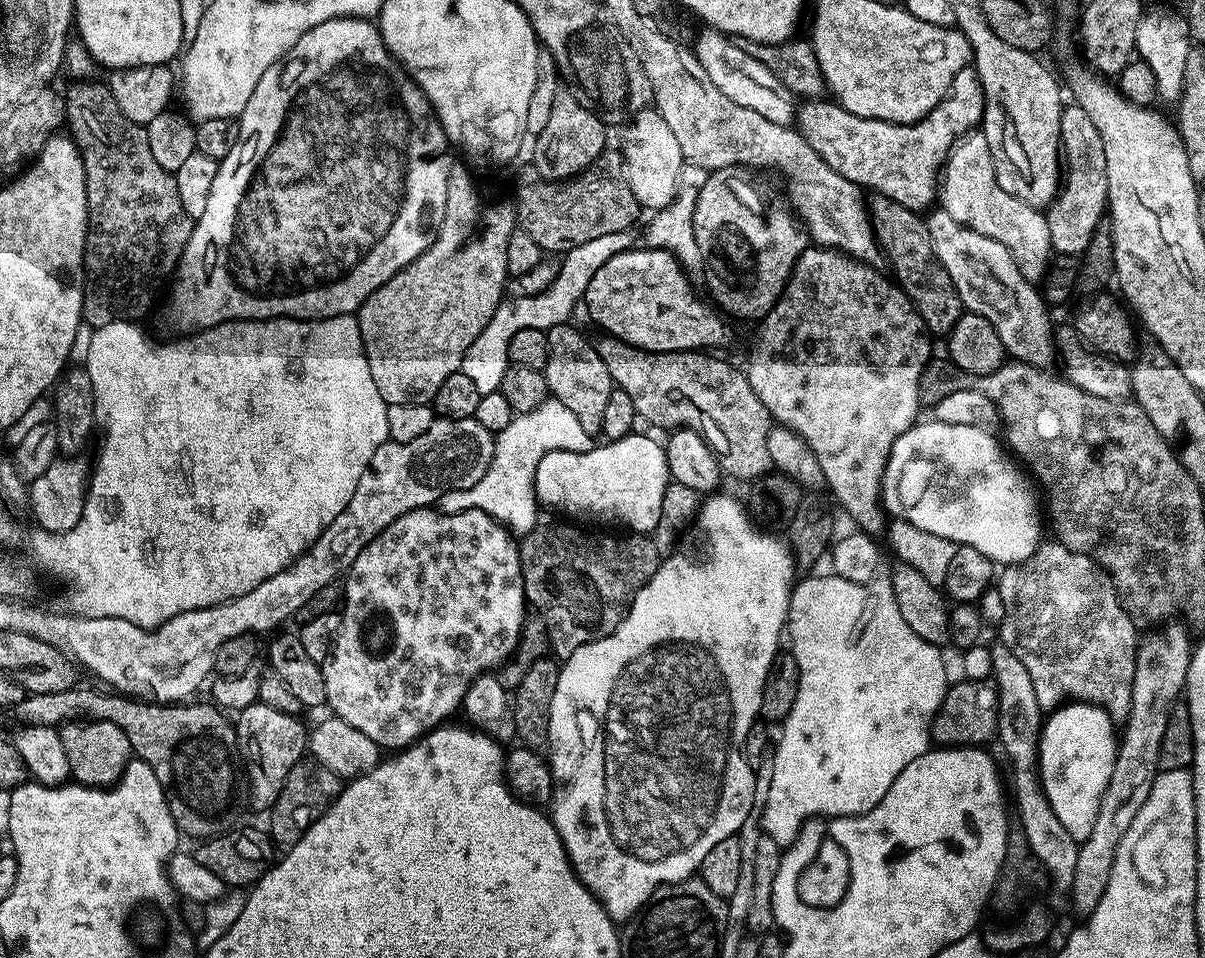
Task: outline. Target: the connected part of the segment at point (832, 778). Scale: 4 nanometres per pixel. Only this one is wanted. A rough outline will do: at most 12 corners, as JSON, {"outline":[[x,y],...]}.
{"outline":[[809,576],[759,835],[874,810],[950,679],[891,594]]}

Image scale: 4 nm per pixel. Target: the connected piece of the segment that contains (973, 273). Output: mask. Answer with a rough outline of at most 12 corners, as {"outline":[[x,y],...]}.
{"outline":[[926,220],[965,309],[992,323],[1009,357],[1047,365],[1054,344],[1037,285],[1010,250]]}

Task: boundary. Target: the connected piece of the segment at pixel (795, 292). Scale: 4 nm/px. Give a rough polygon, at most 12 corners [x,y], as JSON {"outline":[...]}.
{"outline":[[840,252],[778,285],[739,375],[861,532],[930,333]]}

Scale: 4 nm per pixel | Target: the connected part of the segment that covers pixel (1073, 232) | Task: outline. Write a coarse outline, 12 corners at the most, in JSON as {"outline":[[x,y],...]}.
{"outline":[[1060,113],[1066,175],[1047,209],[1053,253],[1079,257],[1108,206],[1090,114]]}

